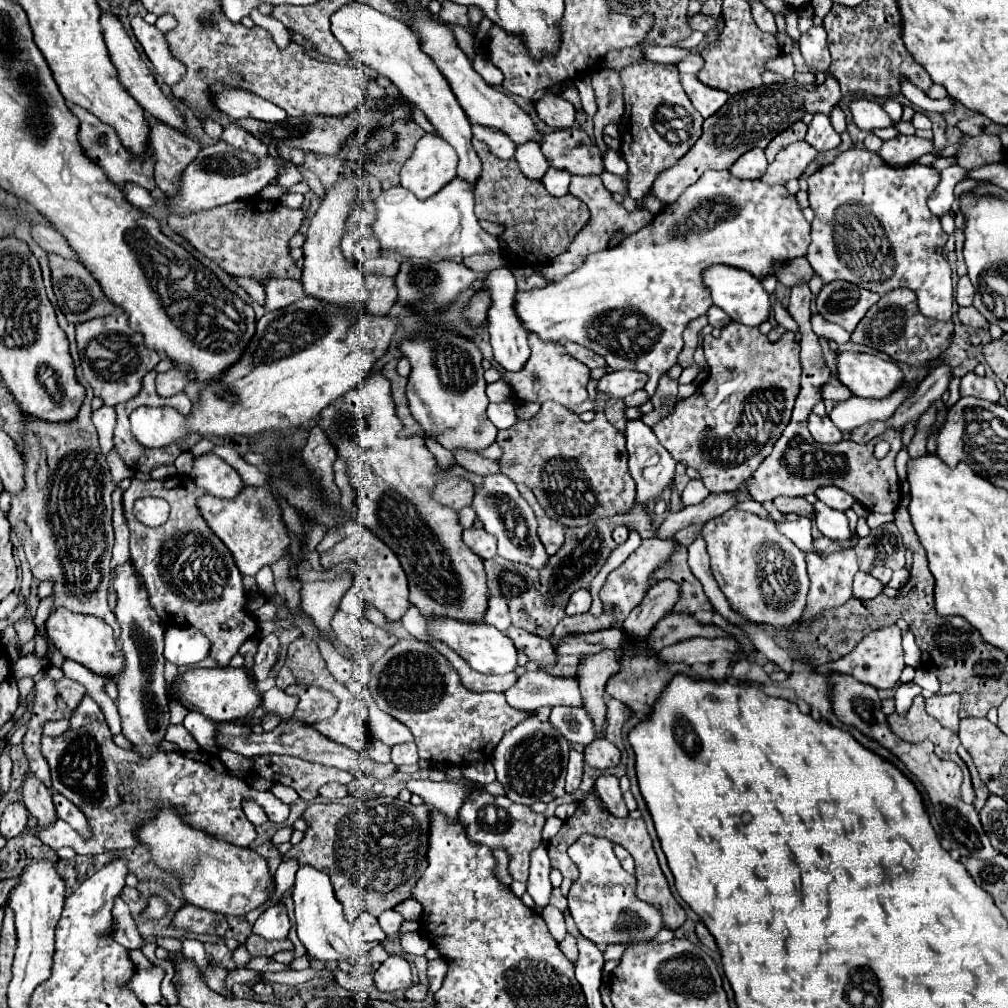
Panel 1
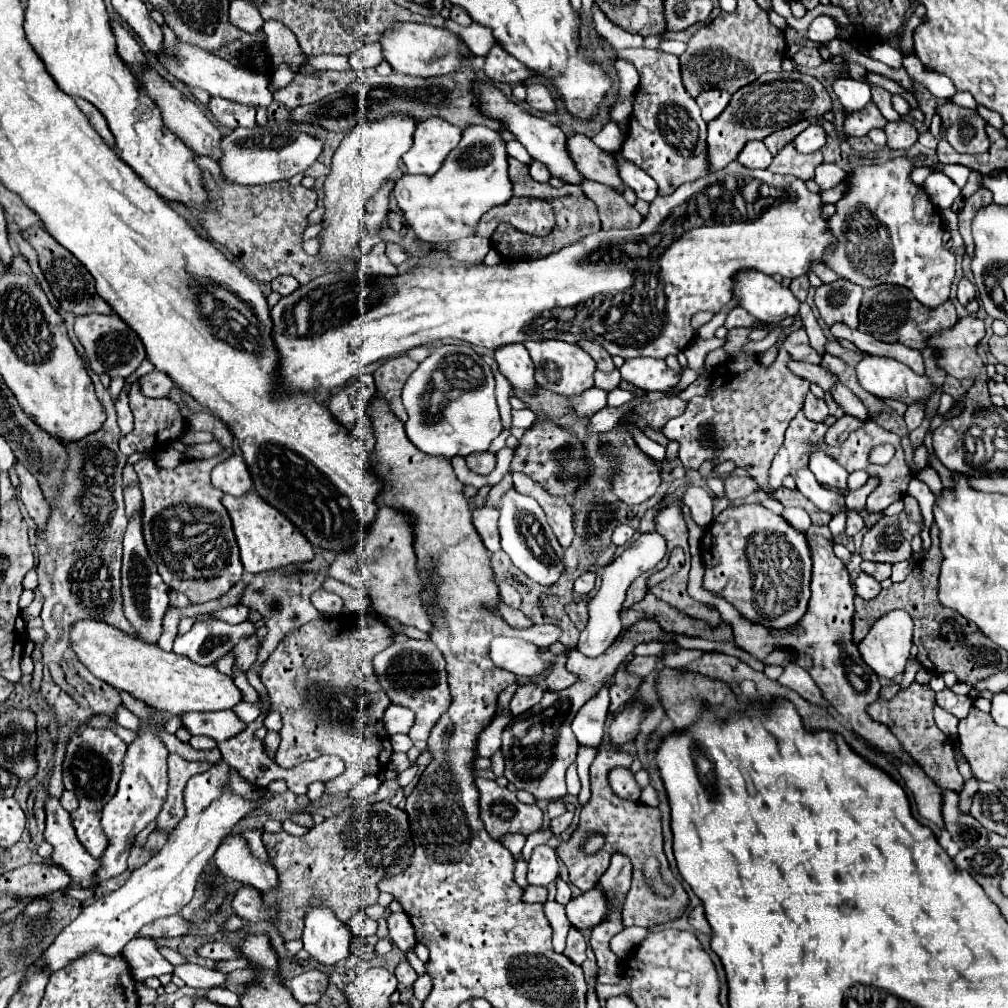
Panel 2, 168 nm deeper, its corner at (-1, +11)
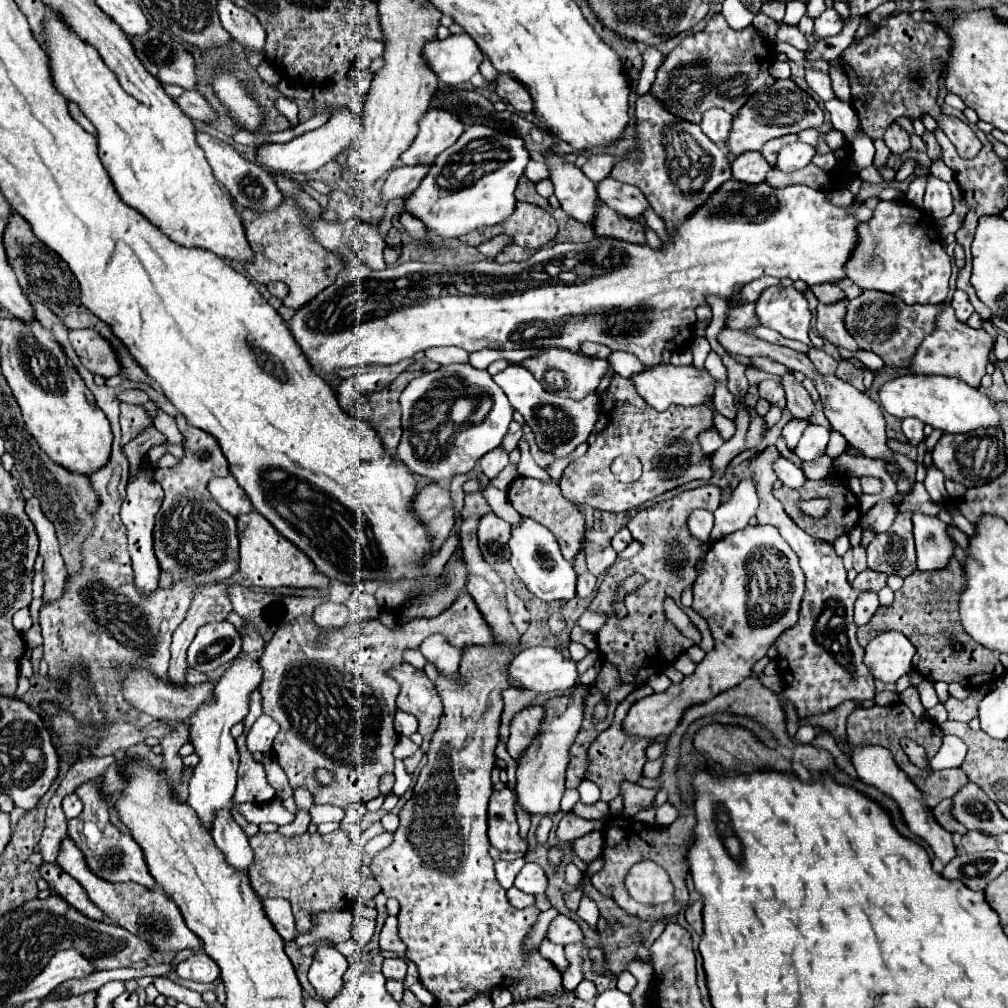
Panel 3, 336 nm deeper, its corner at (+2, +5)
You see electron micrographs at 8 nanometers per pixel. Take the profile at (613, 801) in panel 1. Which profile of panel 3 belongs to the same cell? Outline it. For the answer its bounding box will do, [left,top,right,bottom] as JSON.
[621,782,655,816]

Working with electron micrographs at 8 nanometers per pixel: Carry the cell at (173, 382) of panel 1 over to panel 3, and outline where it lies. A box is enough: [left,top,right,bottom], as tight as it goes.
[119,388,149,404]

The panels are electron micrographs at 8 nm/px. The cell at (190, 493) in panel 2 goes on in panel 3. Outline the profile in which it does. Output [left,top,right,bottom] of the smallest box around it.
[153,414,239,586]

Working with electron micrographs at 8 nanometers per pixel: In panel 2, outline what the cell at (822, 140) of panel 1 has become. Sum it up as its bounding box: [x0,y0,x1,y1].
[792,126,826,154]

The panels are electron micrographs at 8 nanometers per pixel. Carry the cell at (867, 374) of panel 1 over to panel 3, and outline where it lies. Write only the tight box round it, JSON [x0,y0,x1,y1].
[879,374,999,434]

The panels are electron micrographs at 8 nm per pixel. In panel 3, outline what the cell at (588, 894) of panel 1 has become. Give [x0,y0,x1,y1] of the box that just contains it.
[547,914,583,944]

